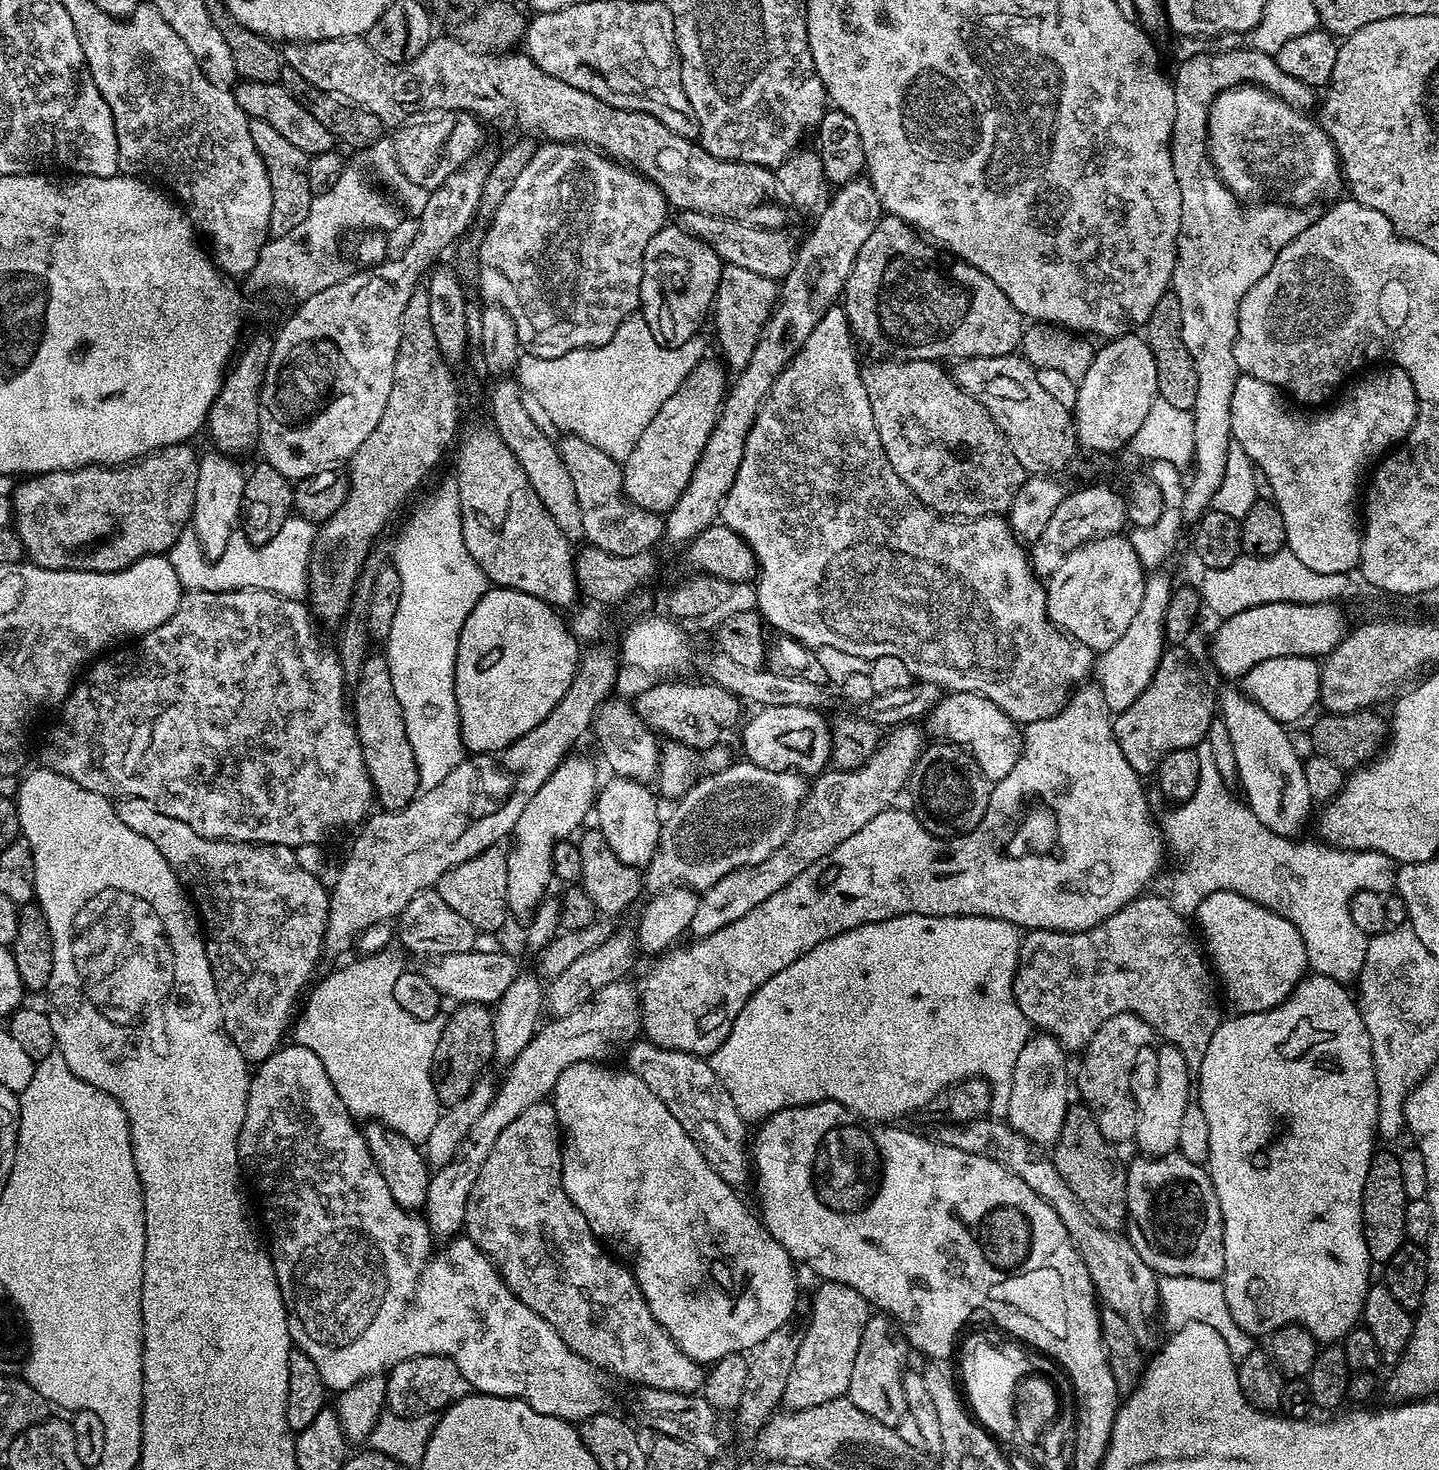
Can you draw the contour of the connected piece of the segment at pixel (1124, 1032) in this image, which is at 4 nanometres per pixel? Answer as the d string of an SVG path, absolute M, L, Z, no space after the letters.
M1129 1012L1114 1014L1114 1018L1104 1021L1094 1038L1083 1049L1080 1060L1080 1073L1075 1073L1074 1088L1080 1091L1079 1099L1094 1114L1098 1130L1113 1145L1120 1146L1123 1140L1131 1141L1136 1134L1138 1115L1138 1096L1132 1093L1132 1071L1136 1068L1136 1059L1140 1051L1154 1040L1150 1025L1142 1022Z

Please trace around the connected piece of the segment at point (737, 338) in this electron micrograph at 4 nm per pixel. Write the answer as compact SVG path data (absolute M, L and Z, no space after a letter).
M724 264L721 267L714 301L714 317L716 316L716 340L720 343L719 355L729 373L739 374L746 362L750 362L750 354L754 352L754 346L764 329L765 321L776 307L777 299L777 281L743 269L742 266Z

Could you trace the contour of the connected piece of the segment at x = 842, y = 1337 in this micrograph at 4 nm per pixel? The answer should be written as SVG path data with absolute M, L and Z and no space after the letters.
M833 1280L819 1286L812 1298L812 1317L806 1323L802 1346L798 1346L798 1358L794 1358L794 1370L786 1381L783 1407L794 1412L839 1400L847 1393L858 1342L862 1342L862 1330L870 1315L868 1300L858 1290Z

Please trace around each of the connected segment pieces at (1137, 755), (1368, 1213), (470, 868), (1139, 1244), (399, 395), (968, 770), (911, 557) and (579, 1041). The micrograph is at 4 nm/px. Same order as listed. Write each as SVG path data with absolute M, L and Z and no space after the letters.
M1184 646L1169 647L1154 670L1154 678L1150 678L1150 686L1146 686L1146 690L1112 720L1118 750L1122 750L1122 758L1130 762L1141 778L1147 777L1147 772L1148 775L1155 773L1166 754L1205 743L1211 722L1217 719L1217 693L1212 693L1211 686L1204 681L1199 666L1186 649Z
M1383 1150L1372 1157L1372 1165L1366 1174L1366 1186L1362 1190L1362 1214L1364 1215L1364 1237L1366 1250L1377 1265L1388 1263L1398 1250L1406 1243L1404 1223L1406 1222L1406 1206L1408 1195L1402 1186L1402 1166L1399 1155L1391 1156Z
M503 847L488 848L482 854L446 870L442 878L438 878L435 891L470 926L480 934L496 934L507 920L510 920L508 899L506 898L506 862L508 853Z
M1179 1150L1155 1158L1139 1158L1127 1165L1126 1206L1128 1221L1126 1238L1138 1250L1138 1258L1150 1266L1157 1277L1185 1276L1202 1280L1220 1280L1226 1266L1224 1223L1218 1206L1218 1194L1203 1164L1190 1162Z
M417 290L410 294L410 302L406 302L406 310L400 319L400 329L402 338L398 342L398 354L394 362L394 386L390 386L386 410L382 410L382 419L378 421L378 426L374 426L370 438L366 438L366 442L358 446L352 459L347 461L348 497L329 520L319 525L310 554L306 600L317 617L320 615L326 623L334 626L339 625L348 615L360 571L373 551L372 543L387 526L392 512L399 510L400 503L443 458L448 443L457 439L460 396L456 393L456 376L452 373L455 371L453 365L444 359L434 338L434 329L430 326L430 298L427 291Z
M947 742L932 743L936 744L929 748L927 745L921 751L907 783L907 791L912 791L911 807L930 834L941 838L965 836L982 822L982 814L986 814L990 781L966 749Z
M833 306L822 314L822 318L814 330L810 334L810 338L806 338L806 342L796 352L796 356L789 362L774 382L772 389L768 391L768 397L764 399L764 404L758 410L758 414L754 418L754 422L750 426L750 434L746 438L746 450L742 458L742 464L738 466L738 474L734 478L734 482L730 486L724 501L720 503L719 519L730 530L734 530L741 538L750 546L750 550L756 556L756 566L758 575L755 577L754 585L756 584L756 604L765 625L769 629L777 628L777 633L790 636L799 643L809 646L811 649L819 650L821 648L833 648L834 650L846 650L846 654L854 654L858 658L866 661L877 660L883 656L893 656L894 658L902 658L902 662L906 662L906 670L910 670L910 674L916 680L925 680L926 682L934 682L942 690L948 692L969 692L970 694L978 694L982 698L986 698L990 702L994 702L994 706L998 706L998 710L1002 710L1011 720L1015 720L1021 726L1027 726L1045 720L1051 716L1057 716L1058 713L1071 700L1073 693L1081 684L1085 683L1093 675L1094 672L1094 652L1087 646L1082 645L1075 640L1067 632L1061 631L1048 619L1047 612L1047 594L1045 585L1041 583L1035 572L1032 571L1032 561L1029 553L1026 551L1025 545L1017 540L1012 532L1012 527L1008 525L1007 519L1003 515L992 515L974 517L972 519L949 518L947 515L939 515L924 505L906 486L906 482L894 472L894 467L890 464L890 459L886 456L886 451L883 450L882 442L879 441L878 426L874 422L874 413L870 406L870 397L866 392L866 386L863 385L861 376L862 364L856 361L856 352L852 349L854 345L854 337L851 328L848 327L848 319L844 313L843 307Z
M625 978L610 982L610 986L602 986L602 990L594 993L589 1000L570 1010L568 1016L557 1016L551 1021L553 1024L544 1024L516 1060L509 1064L506 1068L508 1077L499 1081L490 1106L482 1118L474 1122L470 1134L466 1134L458 1146L454 1158L450 1158L446 1166L431 1173L422 1215L428 1222L433 1241L451 1242L464 1232L470 1190L474 1190L474 1182L478 1182L478 1174L486 1158L490 1158L494 1142L498 1142L498 1134L502 1134L502 1130L506 1130L506 1126L510 1126L510 1122L514 1122L522 1110L530 1110L530 1106L547 1101L558 1082L558 1074L562 1074L566 1066L592 1060L599 1044L612 1044L623 1036L632 1042L641 1035L640 993L637 985L630 981Z

